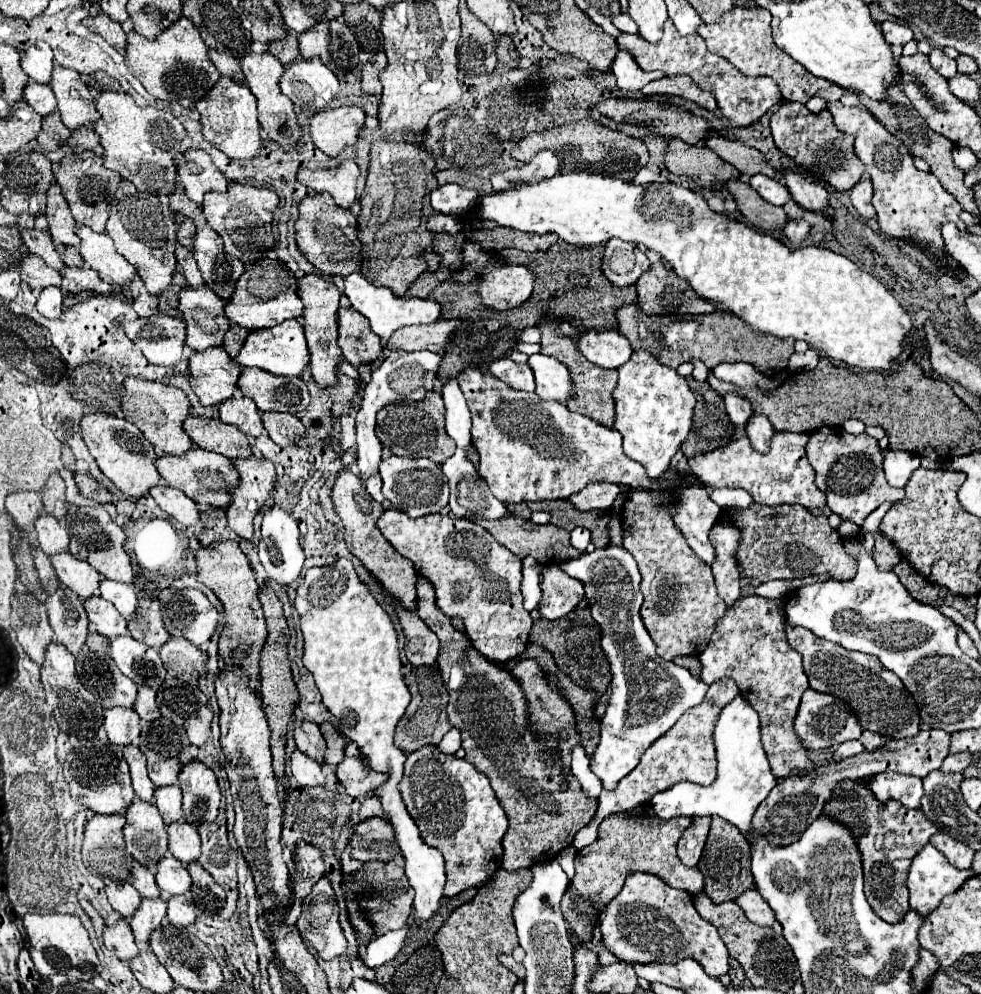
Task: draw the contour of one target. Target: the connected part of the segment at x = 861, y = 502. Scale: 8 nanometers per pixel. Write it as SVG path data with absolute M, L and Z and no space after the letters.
M824 425L810 433L806 453L816 471L818 489L826 495L828 507L842 519L850 519L860 525L864 517L884 501L900 501L904 497L904 489L894 489L884 479L884 457L880 453L880 445L866 433L850 435L842 427Z

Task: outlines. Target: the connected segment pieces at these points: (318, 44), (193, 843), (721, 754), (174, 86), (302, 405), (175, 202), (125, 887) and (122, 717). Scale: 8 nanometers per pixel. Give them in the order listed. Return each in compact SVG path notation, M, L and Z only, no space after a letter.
M344 19L316 25L308 33L300 35L300 55L304 59L320 57L332 73L342 79L358 65L358 43Z
M184 819L168 825L168 835L170 843L168 849L170 853L182 861L184 865L198 861L200 857L200 835L194 825L188 825Z
M738 695L732 703L728 703L714 729L714 741L716 741L716 753L718 753L718 779L710 787L694 785L694 783L676 783L670 789L656 793L652 797L652 805L658 817L672 819L672 817L722 817L730 823L734 823L742 833L748 833L752 829L750 821L756 811L756 807L768 797L772 787L778 783L772 775L772 769L768 765L766 753L760 743L760 721L758 713L752 709L752 705Z
M186 17L172 25L172 29L166 29L160 37L156 37L156 41L148 41L146 37L140 37L134 29L128 29L126 65L150 95L186 109L194 109L194 105L202 97L206 97L206 93L220 79L218 69L208 57L208 47L200 39L194 23Z
M244 367L238 389L244 397L250 397L262 413L282 411L296 415L310 405L308 387L300 377L278 377Z
M176 191L176 193L170 195L170 209L178 211L178 213L190 217L190 219L198 219L200 213L202 213L202 209L194 201L190 201L184 191Z
M108 881L106 895L110 899L110 905L118 913L122 913L122 917L126 917L126 919L134 917L136 909L140 907L140 901L142 901L138 891L130 883L124 883L124 881Z
M112 707L104 713L104 729L108 733L108 739L114 745L126 747L126 745L138 743L142 725L140 725L140 717L134 709Z

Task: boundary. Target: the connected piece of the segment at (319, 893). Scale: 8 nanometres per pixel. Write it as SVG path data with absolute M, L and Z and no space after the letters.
M322 877L304 897L298 929L322 959L334 959L346 953L348 941L340 927L340 909L328 877Z

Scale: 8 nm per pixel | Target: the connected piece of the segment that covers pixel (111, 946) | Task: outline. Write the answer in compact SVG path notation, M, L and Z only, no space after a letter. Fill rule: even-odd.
M126 919L104 929L104 947L112 951L122 963L130 963L136 957L136 953L140 953Z

